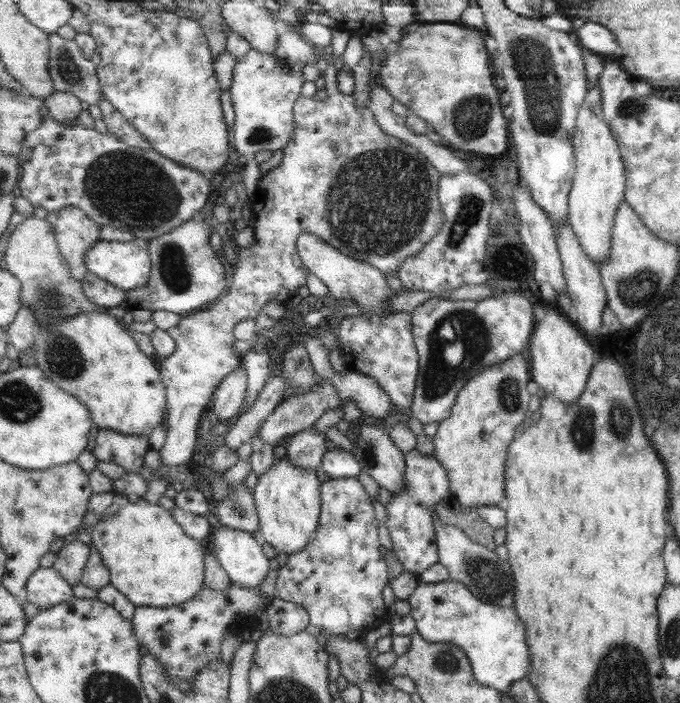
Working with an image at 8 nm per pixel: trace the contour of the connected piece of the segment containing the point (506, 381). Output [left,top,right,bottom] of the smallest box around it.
[433,354,530,507]

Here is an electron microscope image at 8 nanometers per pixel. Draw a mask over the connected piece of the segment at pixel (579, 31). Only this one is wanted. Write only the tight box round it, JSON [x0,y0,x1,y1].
[571,21,621,56]

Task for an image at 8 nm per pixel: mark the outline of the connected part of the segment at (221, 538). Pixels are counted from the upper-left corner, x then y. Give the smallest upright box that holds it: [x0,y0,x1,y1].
[209,526,271,587]

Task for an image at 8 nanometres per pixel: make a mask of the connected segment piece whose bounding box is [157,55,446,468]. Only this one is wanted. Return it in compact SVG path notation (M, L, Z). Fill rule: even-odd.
M341 55L333 56L330 61L333 64L329 63L329 68L325 70L327 90L331 90L329 98L317 100L315 95L301 95L297 99L294 106L295 136L282 150L285 158L279 167L261 175L255 194L259 212L253 217L256 242L251 247L236 247L237 259L229 292L214 302L209 310L184 315L177 326L168 330L176 340L177 352L157 359L168 396L165 421L167 440L159 450L161 466L173 468L191 460L196 452L201 414L205 408L211 407L221 382L244 365L244 355L233 348L237 342L233 333L237 324L257 318L265 304L271 300L277 300L285 307L287 301L297 296L297 290L307 284L307 273L310 270L298 253L300 234L313 233L345 254L368 262L387 274L396 275L402 262L419 254L445 225L446 216L439 191L440 170L414 146L385 132L368 106L370 100L366 106L357 106L354 94L343 94L338 89L338 71L342 67L343 58ZM334 144L339 144L339 150L334 149Z

